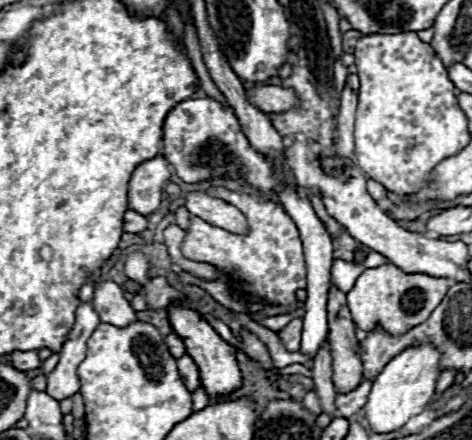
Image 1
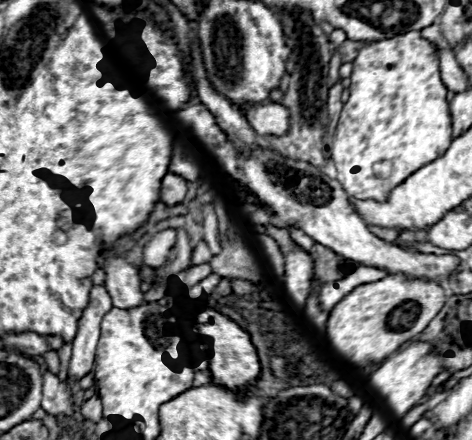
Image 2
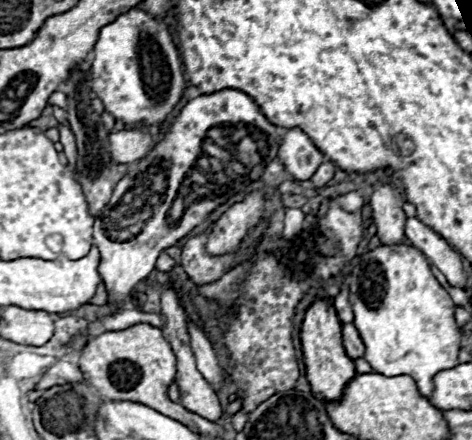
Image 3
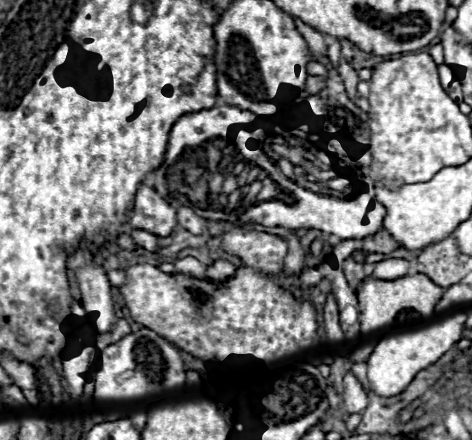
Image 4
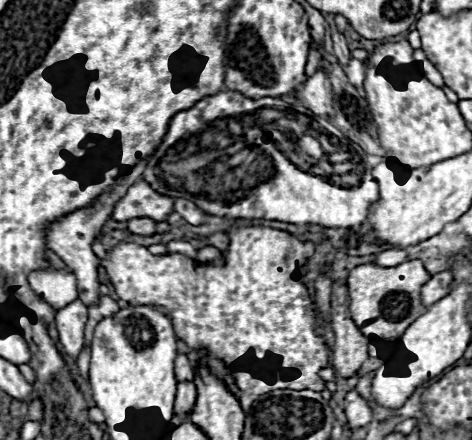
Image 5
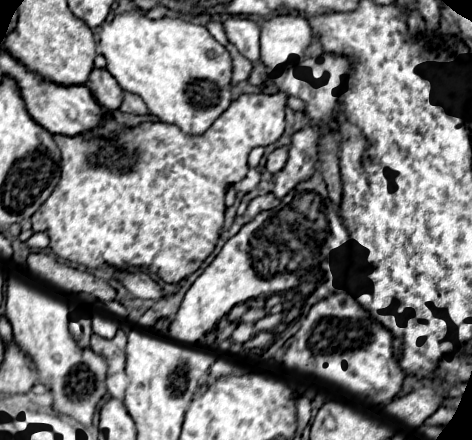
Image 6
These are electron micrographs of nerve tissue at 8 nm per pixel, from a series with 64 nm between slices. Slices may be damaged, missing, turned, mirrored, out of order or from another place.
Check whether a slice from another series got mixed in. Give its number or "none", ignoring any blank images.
none

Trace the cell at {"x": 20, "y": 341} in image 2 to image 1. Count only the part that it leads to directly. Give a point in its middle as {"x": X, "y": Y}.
{"x": 23, "y": 360}

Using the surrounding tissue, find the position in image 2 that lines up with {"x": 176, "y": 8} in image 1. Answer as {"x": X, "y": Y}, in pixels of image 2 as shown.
{"x": 167, "y": 23}

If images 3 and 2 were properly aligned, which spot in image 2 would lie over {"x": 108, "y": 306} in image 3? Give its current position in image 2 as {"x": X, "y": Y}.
{"x": 379, "y": 251}

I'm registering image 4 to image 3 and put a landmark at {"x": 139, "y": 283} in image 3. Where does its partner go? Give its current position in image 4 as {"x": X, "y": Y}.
{"x": 353, "y": 245}

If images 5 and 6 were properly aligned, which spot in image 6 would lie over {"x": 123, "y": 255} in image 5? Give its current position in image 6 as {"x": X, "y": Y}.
{"x": 268, "y": 124}

